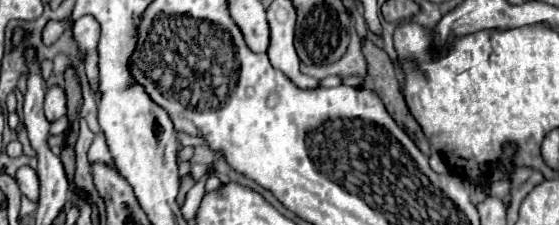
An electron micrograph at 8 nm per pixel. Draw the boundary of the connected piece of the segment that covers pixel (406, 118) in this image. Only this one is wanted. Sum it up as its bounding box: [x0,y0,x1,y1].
[363,41,431,157]

